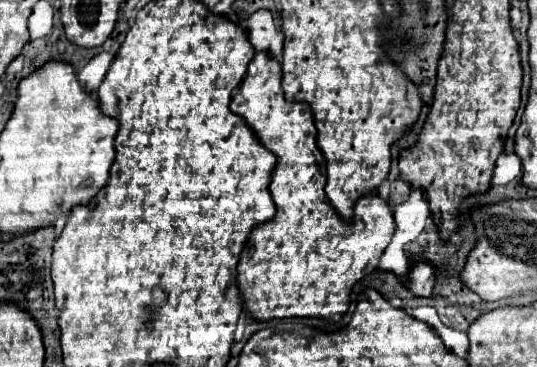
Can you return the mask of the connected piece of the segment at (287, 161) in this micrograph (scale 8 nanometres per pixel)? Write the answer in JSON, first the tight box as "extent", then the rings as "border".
{"extent":[231,51,395,321],"border":[[[265,51],[255,55],[249,63],[247,75],[231,99],[231,111],[245,117],[259,141],[277,155],[277,165],[269,185],[277,215],[251,231],[239,259],[237,285],[241,289],[241,299],[247,311],[251,311],[251,317],[259,321],[292,317],[323,317],[329,321],[339,321],[349,307],[351,287],[377,267],[379,257],[393,237],[395,219],[391,205],[381,199],[379,193],[363,195],[353,207],[353,219],[347,221],[327,203],[323,191],[327,163],[317,147],[317,131],[311,107],[305,101],[285,99],[281,89],[281,63],[271,55],[265,55]]]}

